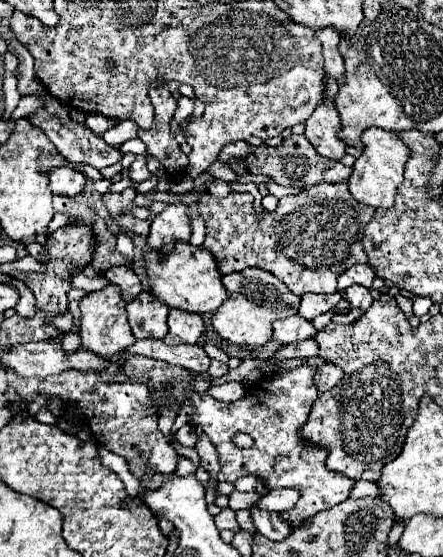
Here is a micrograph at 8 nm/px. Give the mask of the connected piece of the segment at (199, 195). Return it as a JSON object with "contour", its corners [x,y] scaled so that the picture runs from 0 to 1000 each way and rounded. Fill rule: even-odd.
{"contour":[[[481,325],[463,329],[458,343],[431,343],[413,350],[413,361],[377,368],[359,386],[350,386],[336,415],[336,440],[359,451],[377,451],[391,433],[427,433],[431,425],[431,393],[427,393],[427,368],[449,364],[467,346]]]}

